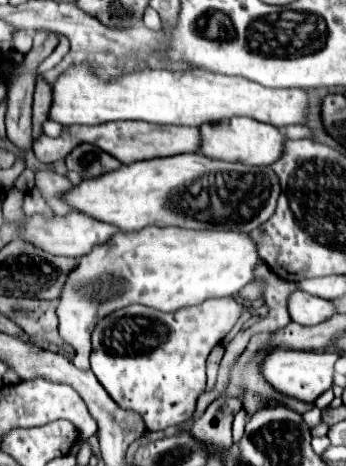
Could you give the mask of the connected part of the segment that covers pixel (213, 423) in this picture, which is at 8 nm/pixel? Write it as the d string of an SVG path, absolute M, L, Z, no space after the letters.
M222 395L214 399L202 419L194 423L194 435L210 439L210 443L218 443L218 447L228 447L232 441L232 419L240 409L240 395Z

